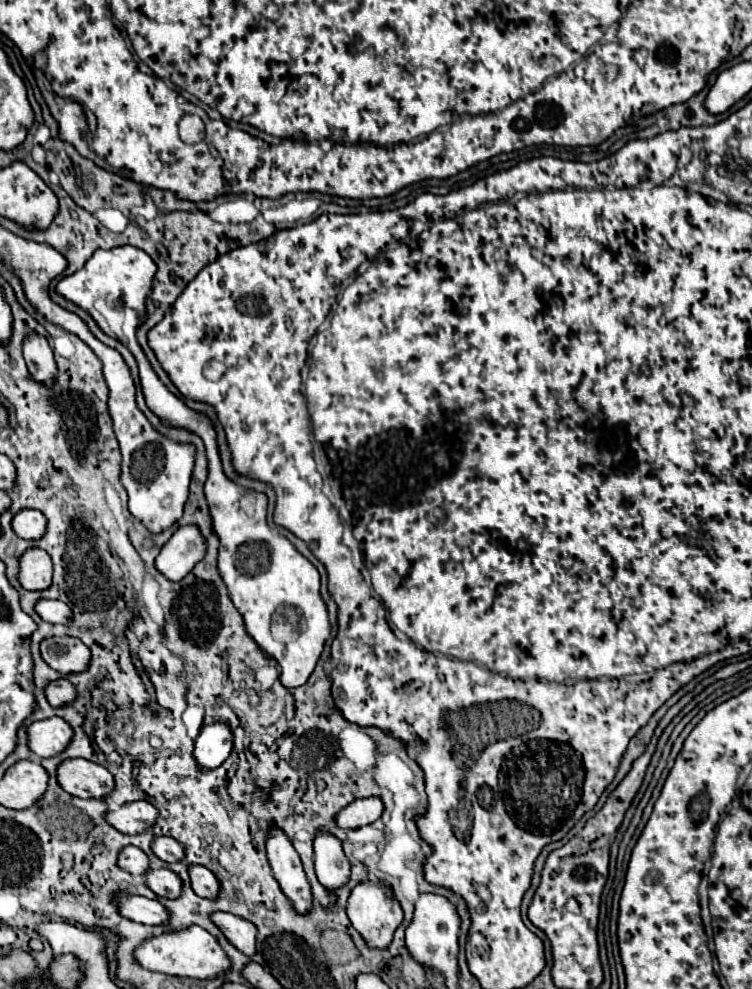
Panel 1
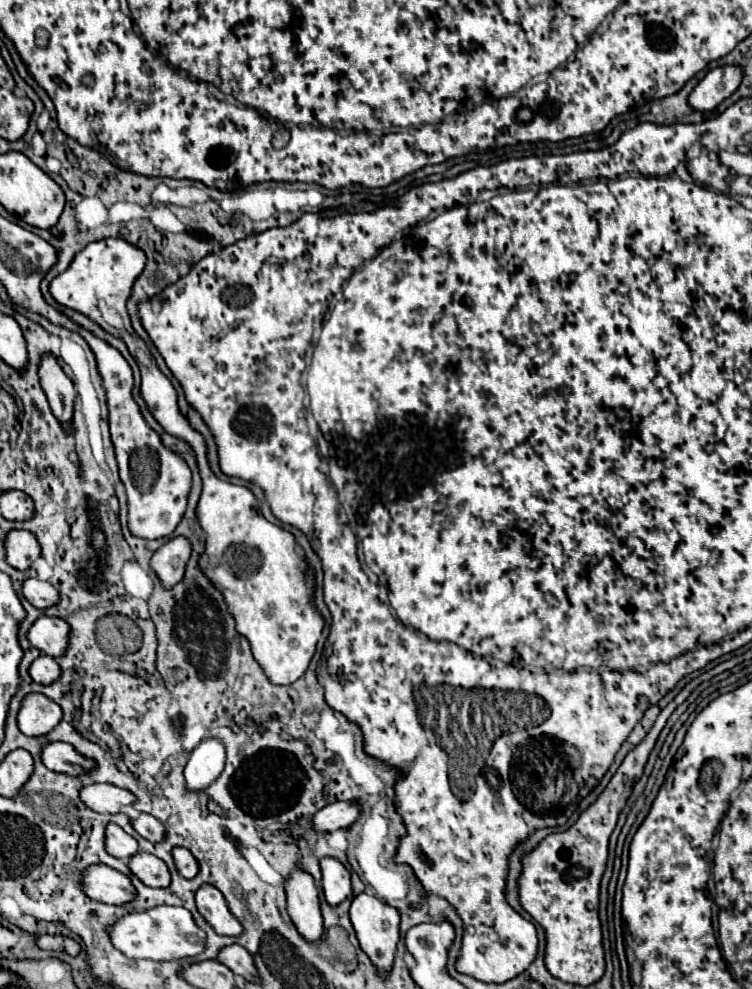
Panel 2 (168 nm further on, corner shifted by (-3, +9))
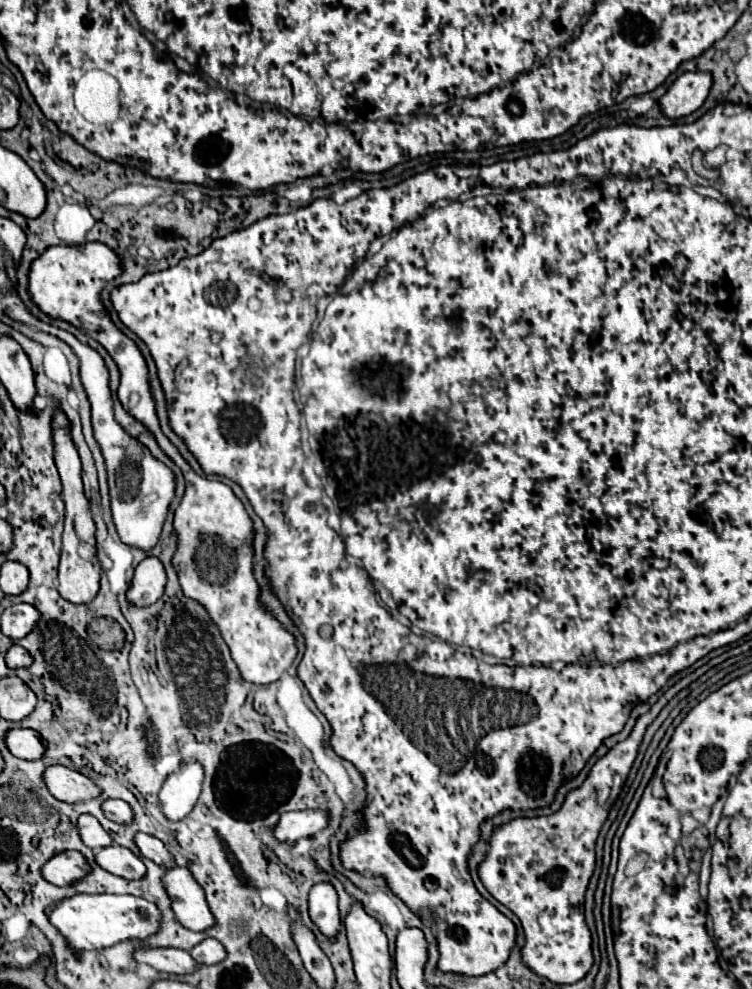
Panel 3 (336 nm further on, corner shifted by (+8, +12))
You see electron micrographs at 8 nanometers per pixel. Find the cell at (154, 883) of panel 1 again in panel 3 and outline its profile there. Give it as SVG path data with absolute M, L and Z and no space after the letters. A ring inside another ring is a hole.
M112 844L112 846L96 852L96 862L104 870L108 870L120 878L126 878L126 880L138 880L138 878L146 876L144 862L136 854L132 854L128 848L122 848L118 844Z

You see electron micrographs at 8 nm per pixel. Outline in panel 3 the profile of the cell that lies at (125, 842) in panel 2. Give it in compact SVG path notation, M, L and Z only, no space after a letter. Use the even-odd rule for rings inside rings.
M82 814L78 818L78 828L80 828L80 836L82 842L92 848L92 850L102 850L106 846L112 846L112 838L110 834L106 834L106 830L102 830L102 824L90 816L90 814Z

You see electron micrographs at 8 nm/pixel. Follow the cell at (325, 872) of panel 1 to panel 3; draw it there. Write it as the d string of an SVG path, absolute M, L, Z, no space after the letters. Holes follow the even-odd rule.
M318 882L310 890L310 918L322 934L334 938L340 926L338 894L330 882Z

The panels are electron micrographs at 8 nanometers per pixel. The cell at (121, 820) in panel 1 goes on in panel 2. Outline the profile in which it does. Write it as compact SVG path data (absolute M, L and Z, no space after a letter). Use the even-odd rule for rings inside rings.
M107 783L85 785L81 787L79 797L89 809L97 813L119 813L121 807L133 803L133 795L129 791Z

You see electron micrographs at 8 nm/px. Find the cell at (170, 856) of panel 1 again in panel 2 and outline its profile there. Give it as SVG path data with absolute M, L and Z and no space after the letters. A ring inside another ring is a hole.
M139 813L135 819L131 819L131 825L141 837L149 841L161 841L161 837L165 837L165 829L161 829L161 823L149 813Z

